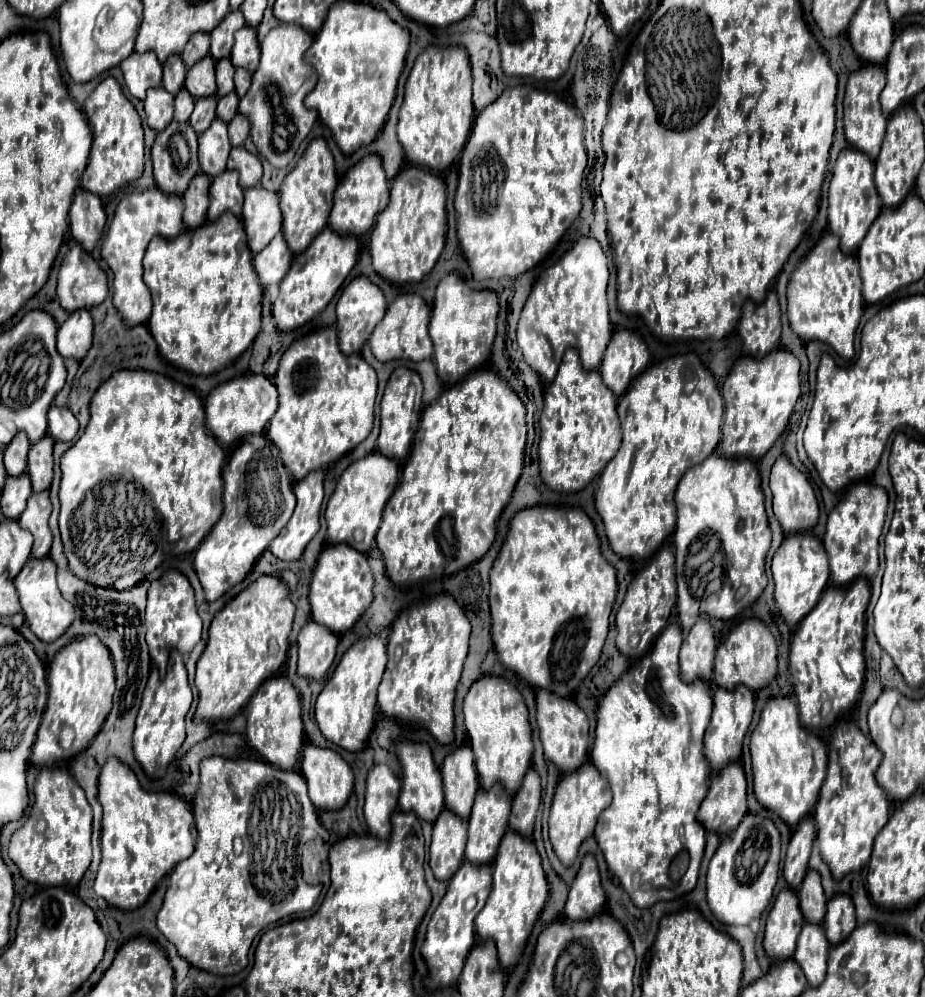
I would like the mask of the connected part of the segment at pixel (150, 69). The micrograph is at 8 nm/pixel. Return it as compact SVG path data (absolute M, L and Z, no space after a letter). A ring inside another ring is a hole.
M131 53L121 63L127 89L133 97L145 99L149 89L161 87L161 67L151 53Z

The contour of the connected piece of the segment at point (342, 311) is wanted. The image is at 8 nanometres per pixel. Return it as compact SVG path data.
M367 277L353 279L341 293L337 301L337 339L343 355L355 355L361 351L363 343L371 337L371 331L379 325L387 309L387 301L377 285L373 285Z

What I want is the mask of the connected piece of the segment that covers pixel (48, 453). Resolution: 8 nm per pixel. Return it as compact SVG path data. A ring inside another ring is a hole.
M45 435L39 439L31 451L29 451L29 465L27 465L27 475L33 483L33 493L41 493L49 489L51 479L53 479L53 439Z

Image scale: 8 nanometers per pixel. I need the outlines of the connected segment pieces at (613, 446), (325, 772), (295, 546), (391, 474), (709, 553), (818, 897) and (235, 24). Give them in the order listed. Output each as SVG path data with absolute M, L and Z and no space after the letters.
M575 349L565 351L559 373L547 387L539 427L541 479L549 489L559 493L585 489L621 447L617 397L603 383L599 371L585 371L581 367L579 353Z
M307 743L305 749L303 749L301 773L307 779L309 799L311 799L311 803L315 803L315 809L319 809L319 811L339 811L347 803L347 799L353 791L353 771L351 771L351 767L341 759L339 753L335 753L331 749L311 747L311 743Z
M323 471L309 473L303 481L295 483L293 493L297 507L279 539L271 543L271 553L283 561L301 559L307 543L319 531L319 511L323 503Z
M371 453L351 463L339 477L335 493L327 503L325 521L327 521L329 543L331 545L345 543L361 553L367 553L373 547L373 539L381 523L383 507L387 499L393 495L397 483L399 483L399 465L395 459L387 459L385 455Z
M721 455L707 457L683 475L675 503L677 617L683 633L687 633L703 613L729 621L759 599L767 587L765 557L771 547L771 529L763 505L759 471L753 461L729 461Z
M809 871L805 875L801 887L797 889L797 897L799 897L805 921L823 923L823 917L825 917L825 911L827 911L825 909L827 897L823 893L821 879L819 879L819 875L815 875L815 871Z
M239 11L229 13L227 19L223 19L223 23L211 33L211 59L213 61L221 61L225 57L229 57L231 47L233 47L233 37L235 33L245 27L245 19Z

